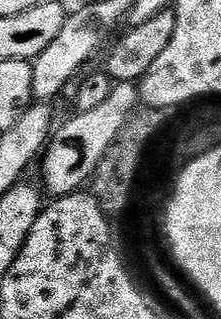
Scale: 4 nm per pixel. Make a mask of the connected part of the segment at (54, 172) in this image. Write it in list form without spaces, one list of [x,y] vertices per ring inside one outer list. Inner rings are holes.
[[[116,83],[112,87],[109,98],[105,98],[105,102],[101,102],[101,106],[96,106],[94,110],[88,112],[80,112],[72,115],[72,120],[67,120],[63,125],[54,129],[53,135],[41,156],[43,162],[43,184],[52,193],[52,197],[69,196],[73,192],[80,191],[94,176],[97,166],[101,162],[101,158],[109,150],[109,146],[117,138],[117,134],[123,127],[127,125],[127,121],[136,115],[137,107],[141,97],[138,87],[135,84]]]

